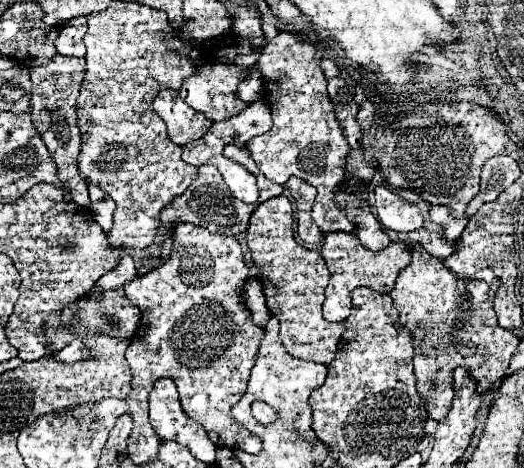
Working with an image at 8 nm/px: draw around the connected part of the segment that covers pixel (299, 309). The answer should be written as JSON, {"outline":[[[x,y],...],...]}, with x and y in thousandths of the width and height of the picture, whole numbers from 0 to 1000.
{"outline":[[[527,419],[492,436],[477,462],[466,504],[481,560],[489,573],[496,573],[492,598],[500,607],[511,658],[519,675],[534,684],[534,722],[542,744],[561,765],[626,782],[637,769],[637,752],[656,709],[656,688],[637,692],[615,675],[618,620],[630,585],[607,538],[595,538],[561,513],[553,427],[546,419]]]}

